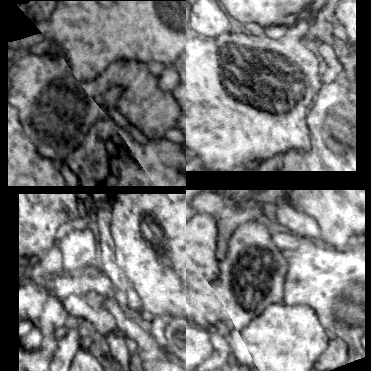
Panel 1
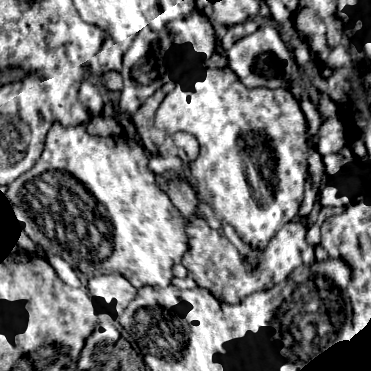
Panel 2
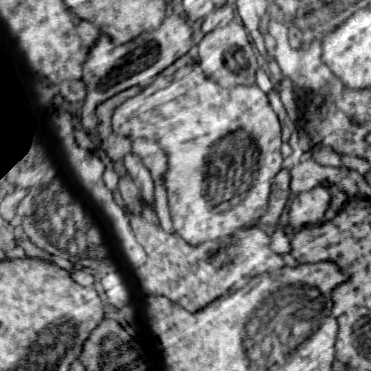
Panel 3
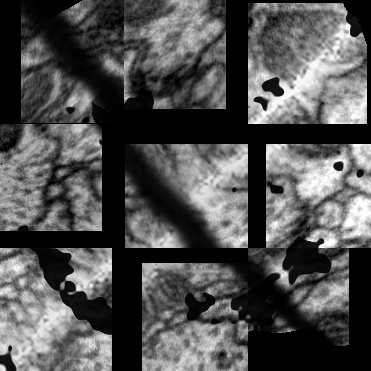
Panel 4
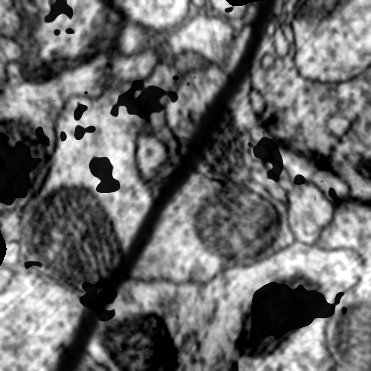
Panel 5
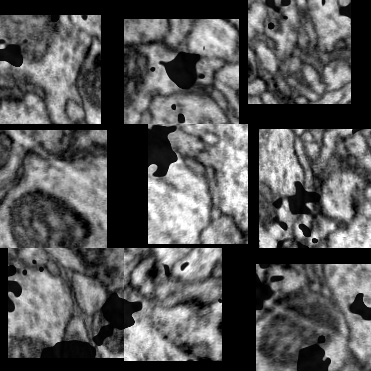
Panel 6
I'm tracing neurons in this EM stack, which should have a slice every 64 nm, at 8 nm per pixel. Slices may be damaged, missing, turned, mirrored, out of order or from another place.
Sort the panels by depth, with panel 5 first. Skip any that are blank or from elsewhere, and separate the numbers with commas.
5, 3, 2, 1, 6, 4

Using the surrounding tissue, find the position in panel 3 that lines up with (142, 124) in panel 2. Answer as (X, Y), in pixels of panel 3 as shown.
(103, 133)

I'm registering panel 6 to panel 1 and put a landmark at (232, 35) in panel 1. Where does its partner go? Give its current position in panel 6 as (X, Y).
(77, 268)

